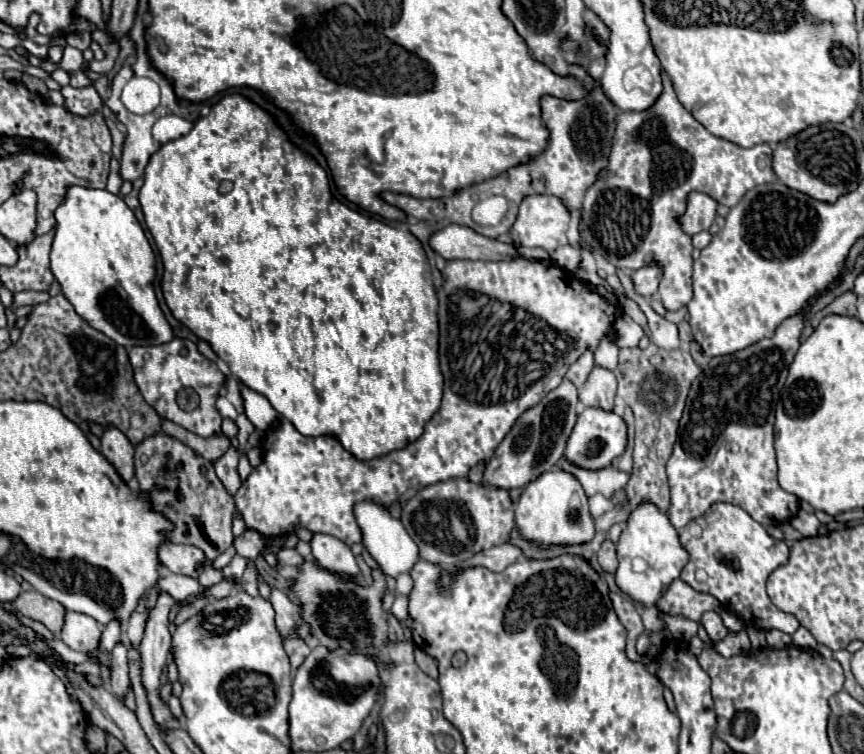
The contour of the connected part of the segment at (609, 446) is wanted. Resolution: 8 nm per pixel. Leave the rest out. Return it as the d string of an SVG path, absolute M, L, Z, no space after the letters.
M583 409L577 417L573 433L569 435L565 447L565 459L583 469L605 469L613 463L613 459L621 457L627 447L627 425L617 413L605 413L603 409Z

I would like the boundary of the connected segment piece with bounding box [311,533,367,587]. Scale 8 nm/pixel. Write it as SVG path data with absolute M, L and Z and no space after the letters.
M315 533L311 539L311 547L313 547L313 559L317 567L341 577L343 581L353 581L355 585L361 587L367 585L367 581L363 579L357 567L355 555L343 541L337 541L335 537L323 533Z

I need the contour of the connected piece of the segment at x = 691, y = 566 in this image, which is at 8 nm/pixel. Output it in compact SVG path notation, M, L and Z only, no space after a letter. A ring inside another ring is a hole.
M713 503L705 515L693 519L683 531L679 531L679 541L689 553L689 563L679 575L681 581L689 583L697 591L715 595L723 607L737 613L745 625L753 625L765 631L779 629L789 635L797 631L799 621L771 605L765 593L765 581L769 573L779 565L785 565L789 559L789 547L785 541L773 539L749 513L733 503ZM697 569L707 573L705 581L695 579Z

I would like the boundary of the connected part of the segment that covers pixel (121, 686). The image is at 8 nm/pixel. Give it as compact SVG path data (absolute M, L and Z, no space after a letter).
M123 641L117 643L115 649L111 651L109 669L111 669L111 685L109 685L109 689L117 697L125 699L127 689L129 689L129 663L127 663L127 645Z

